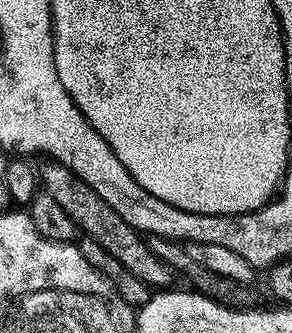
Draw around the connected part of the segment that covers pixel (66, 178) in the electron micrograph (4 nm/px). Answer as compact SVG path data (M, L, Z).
M51 160L40 167L40 183L42 189L49 192L49 196L55 200L63 212L69 216L76 226L76 229L86 237L100 244L105 248L109 255L115 260L120 261L125 268L132 272L133 276L141 280L152 289L170 289L173 285L174 269L154 256L150 245L144 240L144 237L131 225L126 224L113 208L107 204L91 188L80 181L78 177L67 166Z

